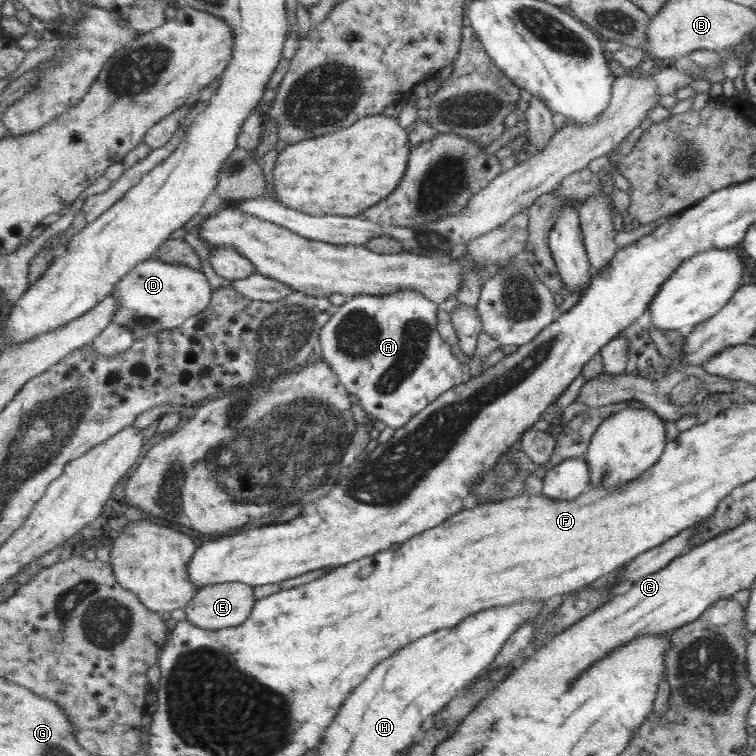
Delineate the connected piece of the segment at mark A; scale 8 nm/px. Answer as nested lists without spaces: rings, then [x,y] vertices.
[[[401,290],[382,297],[364,294],[347,299],[324,327],[319,347],[322,360],[334,367],[374,420],[357,428],[341,475],[350,472],[359,461],[358,456],[372,442],[370,432],[375,422],[384,422],[396,430],[402,428],[450,389],[470,378],[471,370],[452,354],[449,342],[441,335],[441,307],[417,290]]]

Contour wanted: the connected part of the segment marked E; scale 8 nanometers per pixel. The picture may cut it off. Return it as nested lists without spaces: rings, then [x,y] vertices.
[[[228,582],[200,588],[194,601],[188,606],[187,619],[207,630],[223,630],[238,627],[247,622],[257,606],[256,588],[242,582]]]

